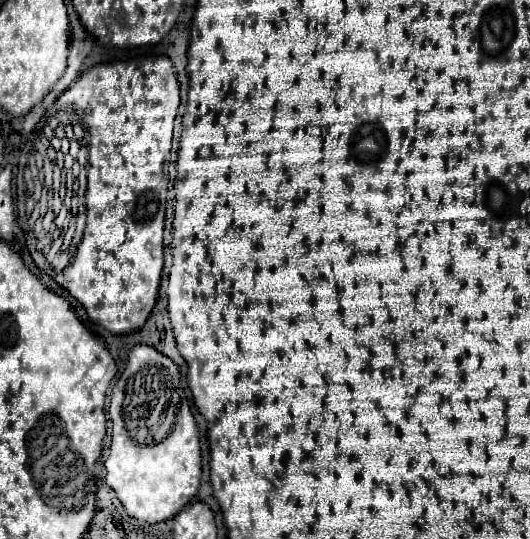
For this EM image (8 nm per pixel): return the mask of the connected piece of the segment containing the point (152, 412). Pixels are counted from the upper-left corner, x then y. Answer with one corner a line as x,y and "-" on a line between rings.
148,345
132,347
126,369
112,389
110,399
110,421
112,421
112,445
110,455
104,463
108,475
106,481
114,489
116,497
124,505
130,517
160,523
172,519
184,505
192,501
200,487
200,445
198,425
192,417
184,385
180,381
178,365

